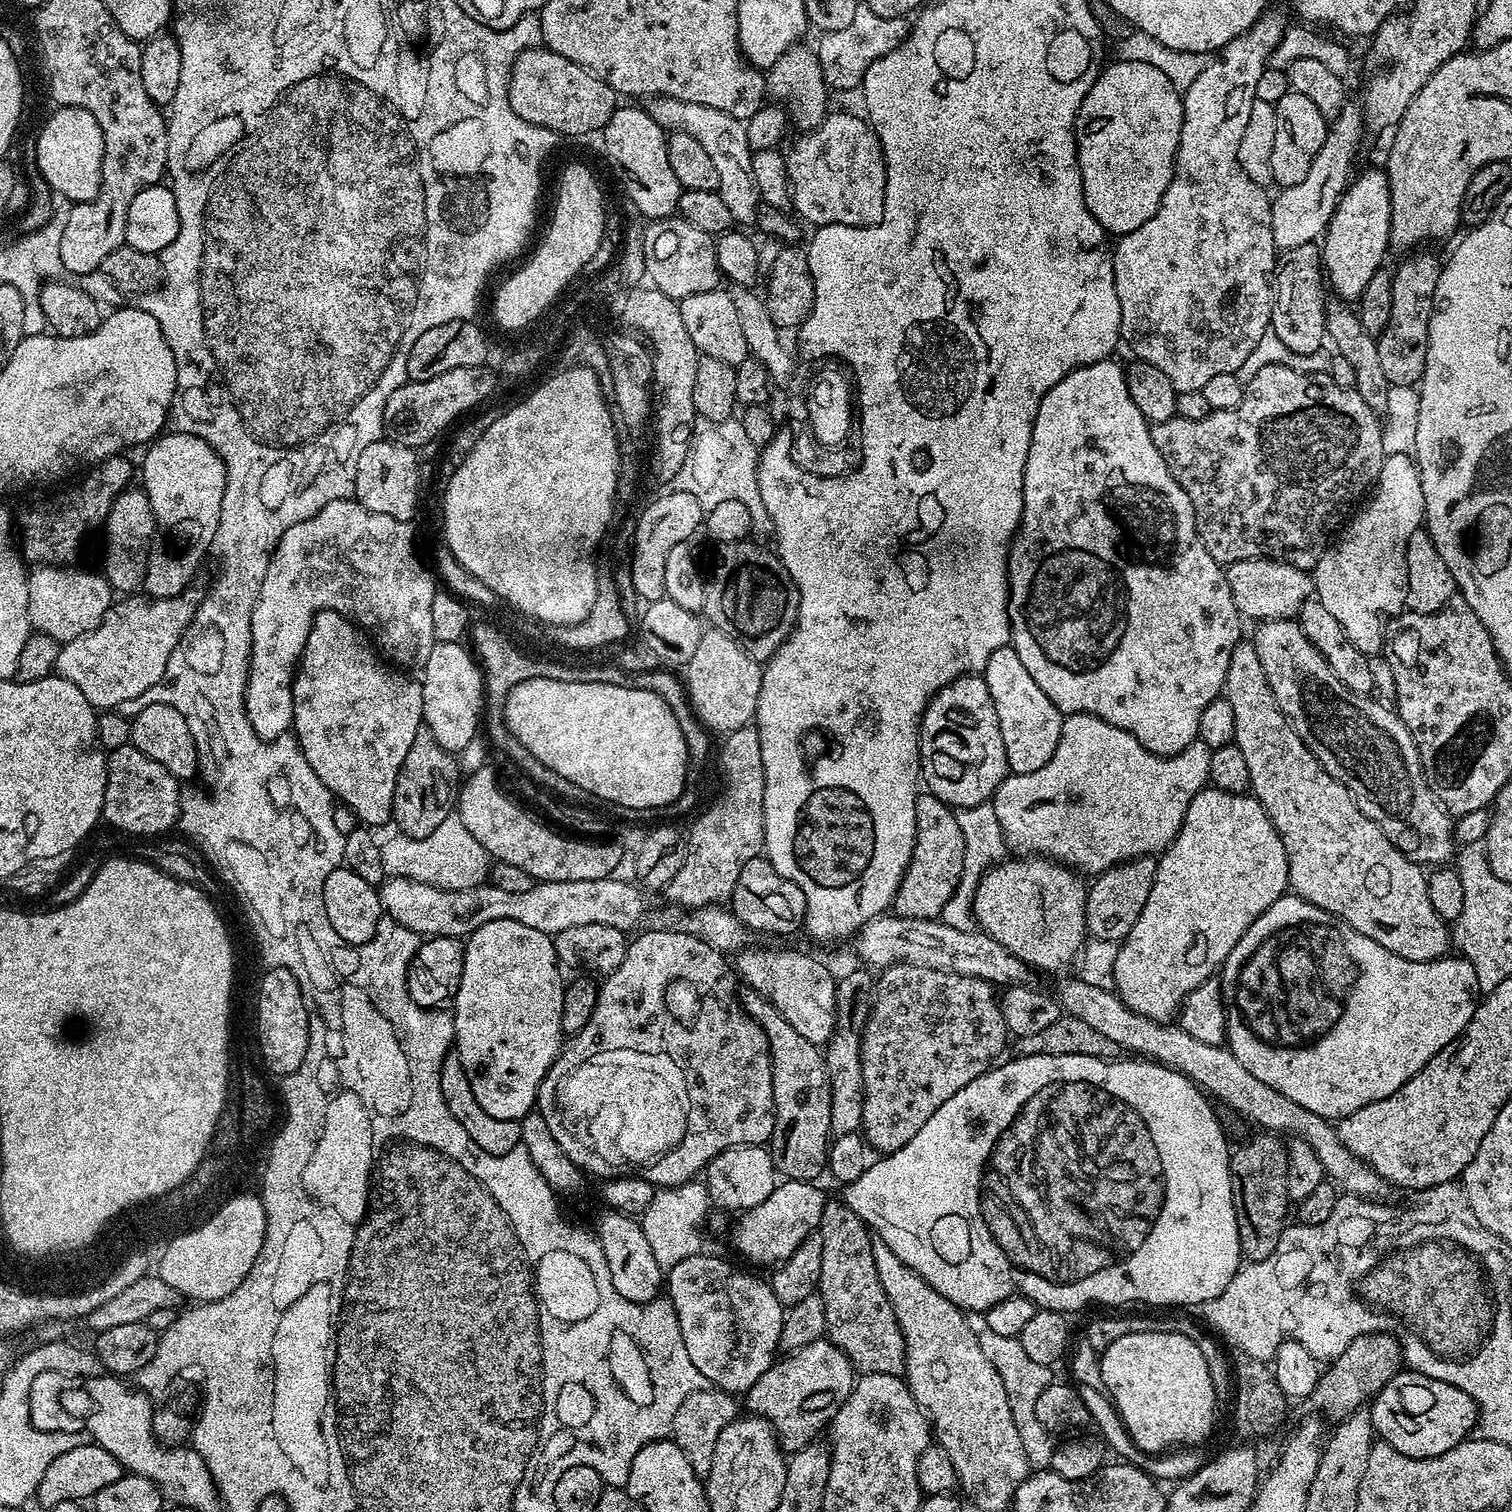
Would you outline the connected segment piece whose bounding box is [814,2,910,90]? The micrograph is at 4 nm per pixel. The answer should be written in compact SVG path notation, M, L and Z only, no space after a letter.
M860 3L858 10L854 10L854 18L843 30L823 33L819 37L820 45L815 45L814 51L829 89L859 89L863 85L866 70L870 70L870 66L878 62L878 58L890 54L890 50L897 48L906 39L909 31L910 24L905 17L874 14L870 6Z

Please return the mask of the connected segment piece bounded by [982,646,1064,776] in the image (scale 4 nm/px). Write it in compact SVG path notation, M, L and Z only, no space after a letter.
M1012 647L999 648L990 654L990 662L986 662L982 673L986 682L986 690L990 690L990 698L994 702L994 710L998 710L998 730L1002 730L1002 742L1006 742L1006 762L1009 773L1021 776L1030 774L1034 770L1042 770L1046 762L1058 750L1058 738L1062 734L1062 722L1064 716L1046 698L1046 693L1034 682L1034 677L1022 666L1022 661Z

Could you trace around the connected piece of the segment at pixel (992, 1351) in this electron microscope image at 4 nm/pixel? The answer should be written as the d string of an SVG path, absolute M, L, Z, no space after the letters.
M968 1312L968 1325L974 1330L974 1338L978 1338L978 1346L982 1346L982 1354L990 1358L990 1366L998 1370L998 1378L1002 1378L1002 1386L1006 1386L1006 1394L1010 1402L1010 1414L1014 1414L1014 1426L1018 1426L1018 1438L1022 1438L1022 1450L1026 1450L1026 1458L1029 1465L1036 1470L1044 1470L1049 1467L1052 1451L1054 1449L1053 1437L1038 1422L1036 1407L1038 1406L1038 1394L1046 1390L1048 1384L1053 1383L1053 1369L1042 1362L1034 1362L1026 1350L1022 1350L1017 1338L1005 1338L997 1334L988 1323L982 1312Z

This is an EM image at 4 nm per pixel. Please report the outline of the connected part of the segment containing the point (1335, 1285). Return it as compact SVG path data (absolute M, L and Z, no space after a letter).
M1456 1186L1448 1191L1425 1188L1419 1193L1420 1201L1417 1204L1412 1204L1409 1208L1402 1210L1380 1208L1377 1210L1376 1216L1372 1216L1371 1210L1368 1209L1371 1207L1365 1206L1366 1202L1360 1196L1337 1195L1334 1214L1330 1214L1330 1218L1326 1218L1326 1222L1322 1222L1318 1226L1299 1222L1293 1223L1293 1228L1291 1225L1281 1234L1274 1254L1270 1254L1264 1260L1249 1260L1241 1263L1240 1269L1234 1274L1234 1278L1230 1278L1230 1286L1226 1286L1226 1290L1222 1290L1222 1294L1218 1294L1218 1298L1204 1301L1202 1311L1204 1311L1205 1318L1208 1319L1209 1326L1213 1329L1208 1328L1221 1341L1229 1340L1236 1352L1244 1352L1250 1358L1265 1362L1271 1361L1278 1348L1287 1340L1300 1342L1302 1346L1306 1346L1306 1350L1310 1350L1310 1354L1314 1354L1316 1360L1331 1362L1338 1358L1338 1354L1342 1354L1342 1350L1346 1350L1346 1346L1350 1346L1350 1342L1354 1342L1354 1338L1362 1338L1362 1334L1370 1334L1371 1332L1394 1330L1400 1341L1400 1355L1403 1363L1411 1371L1421 1372L1426 1374L1426 1378L1434 1378L1438 1382L1446 1382L1456 1388L1464 1384L1461 1390L1465 1390L1465 1388L1468 1388L1468 1384L1472 1384L1472 1396L1480 1396L1480 1392L1476 1392L1476 1384L1480 1384L1480 1350L1484 1350L1482 1346L1486 1344L1482 1336L1484 1336L1486 1330L1492 1330L1494 1322L1498 1322L1496 1302L1488 1300L1488 1292L1492 1296L1498 1295L1496 1297L1501 1295L1502 1289L1498 1287L1500 1270L1488 1266L1488 1256L1484 1252L1483 1246L1480 1245L1481 1233L1479 1231L1476 1231L1477 1233L1464 1232L1467 1196L1463 1188Z

